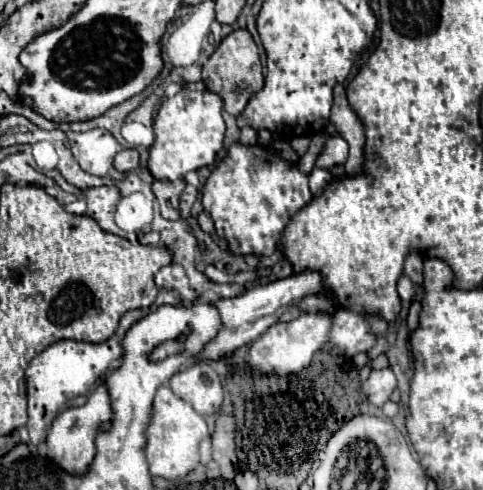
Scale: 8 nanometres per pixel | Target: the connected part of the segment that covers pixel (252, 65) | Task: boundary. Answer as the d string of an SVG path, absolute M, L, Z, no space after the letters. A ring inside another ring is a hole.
M234 30L230 36L222 40L216 52L202 66L202 80L210 92L216 92L224 100L224 110L238 118L248 100L264 86L264 74L260 64L258 46L252 40L248 30Z

